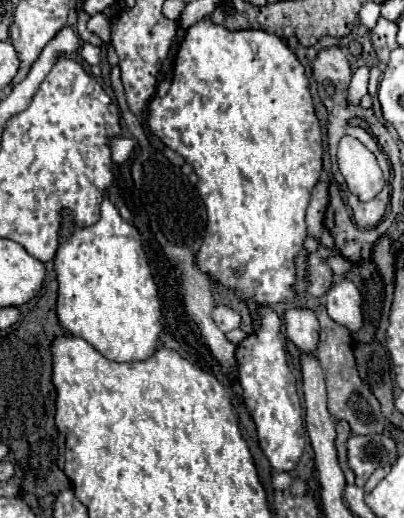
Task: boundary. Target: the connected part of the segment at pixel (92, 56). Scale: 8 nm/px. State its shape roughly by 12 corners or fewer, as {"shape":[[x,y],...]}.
{"shape":[[82,44],[82,58],[88,64],[100,62],[100,48]]}

